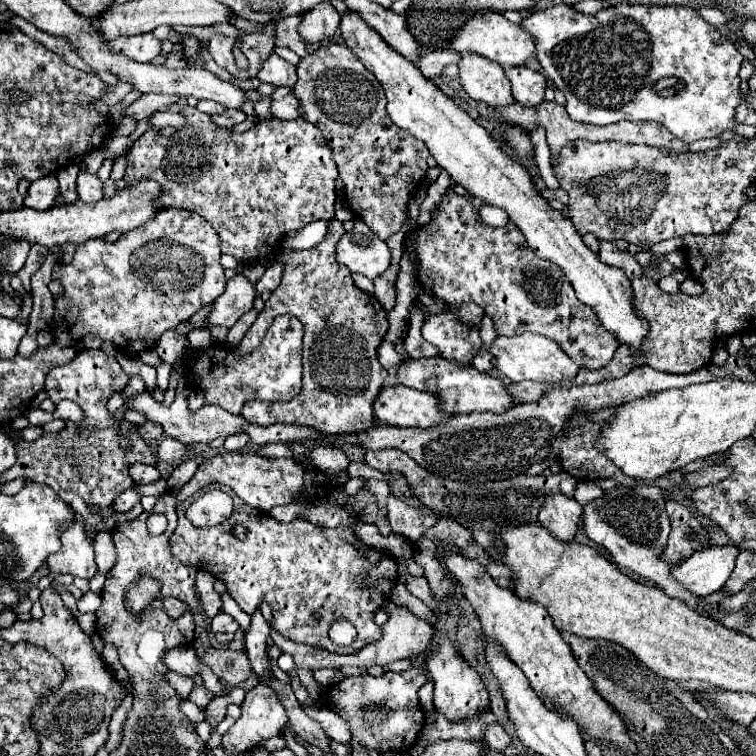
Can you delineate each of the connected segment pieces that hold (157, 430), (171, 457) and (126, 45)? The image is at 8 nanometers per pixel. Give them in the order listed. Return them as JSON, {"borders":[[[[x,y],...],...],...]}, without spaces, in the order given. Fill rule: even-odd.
{"borders":[[[[145,421],[143,425],[137,425],[137,433],[145,439],[145,441],[157,441],[163,437],[163,429],[159,423],[153,421]]],[[[163,437],[157,445],[157,461],[159,463],[173,463],[173,461],[181,461],[181,457],[185,455],[187,445],[179,443],[173,437]]],[[[153,33],[111,39],[107,45],[109,45],[109,51],[123,53],[123,55],[135,59],[137,63],[149,63],[161,53],[161,41],[155,39]]]]}

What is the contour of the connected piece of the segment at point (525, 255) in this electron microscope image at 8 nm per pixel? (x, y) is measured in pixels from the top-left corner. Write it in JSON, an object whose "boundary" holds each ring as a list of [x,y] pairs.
{"boundary":[[[447,191],[433,219],[421,227],[415,247],[419,283],[447,305],[447,309],[435,315],[427,311],[423,327],[425,341],[431,341],[441,357],[461,365],[471,364],[483,343],[479,330],[458,319],[457,307],[477,303],[493,319],[497,335],[519,335],[525,331],[543,335],[553,339],[585,369],[601,369],[613,359],[619,347],[615,337],[605,331],[595,311],[577,299],[563,269],[539,259],[513,223],[507,227],[485,225],[465,197]]]}

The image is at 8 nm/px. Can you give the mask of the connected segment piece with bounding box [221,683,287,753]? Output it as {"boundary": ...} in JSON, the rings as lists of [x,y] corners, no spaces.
{"boundary":[[[259,683],[251,691],[247,691],[247,695],[245,695],[245,699],[241,703],[241,717],[235,721],[231,731],[223,737],[221,747],[225,747],[229,753],[251,751],[261,741],[271,739],[271,737],[279,737],[281,731],[285,729],[285,725],[287,725],[287,711],[285,711],[283,703],[275,695],[275,691],[271,691],[271,687]]]}

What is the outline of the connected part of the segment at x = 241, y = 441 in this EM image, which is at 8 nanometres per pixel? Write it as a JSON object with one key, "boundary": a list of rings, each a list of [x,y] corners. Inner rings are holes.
{"boundary":[[[231,435],[225,439],[225,449],[227,451],[241,451],[247,445],[247,435]]]}

